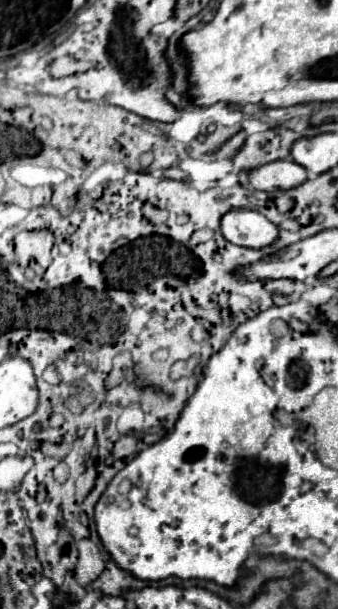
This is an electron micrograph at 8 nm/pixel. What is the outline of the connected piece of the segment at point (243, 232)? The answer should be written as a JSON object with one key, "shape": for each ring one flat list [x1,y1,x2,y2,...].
{"shape":[[251,209,229,211,221,221,221,233,227,241,249,249,263,249,279,237,277,225]]}

